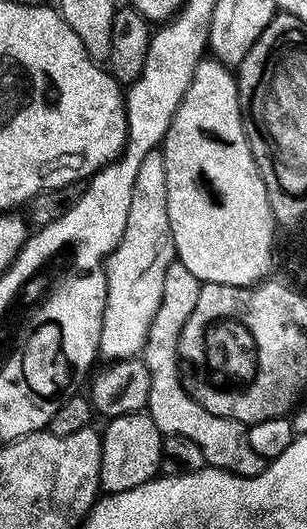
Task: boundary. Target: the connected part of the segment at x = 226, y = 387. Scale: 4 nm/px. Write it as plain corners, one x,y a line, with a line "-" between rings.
216,316
204,324
198,332
198,360
180,360
180,373
187,383
197,380
198,384
210,388
214,394
224,396
248,396
248,392
262,380
260,370
260,348
252,330
252,320
238,316

